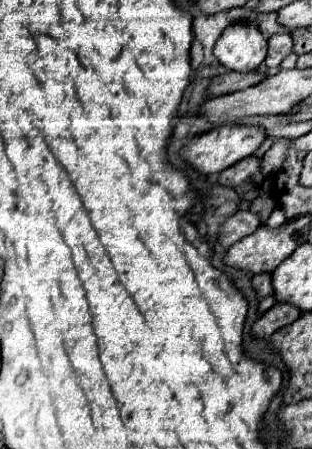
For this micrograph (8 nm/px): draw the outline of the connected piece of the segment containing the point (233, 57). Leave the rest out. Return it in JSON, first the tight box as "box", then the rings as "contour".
{"box":[215,22,267,72],"contour":[[[237,22],[223,30],[215,44],[215,58],[237,72],[257,70],[267,56],[267,40],[255,22]]]}

